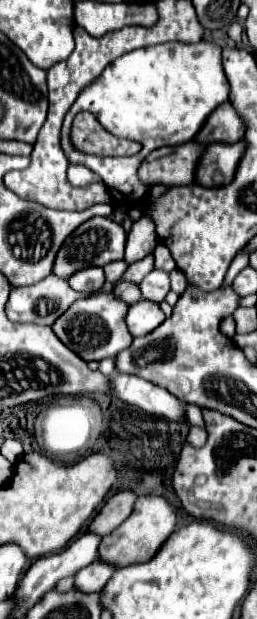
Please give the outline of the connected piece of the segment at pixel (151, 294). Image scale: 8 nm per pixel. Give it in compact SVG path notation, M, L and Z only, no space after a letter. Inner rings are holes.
M152 270L140 282L140 290L142 290L142 298L152 300L152 302L162 302L170 290L170 276L162 270Z

